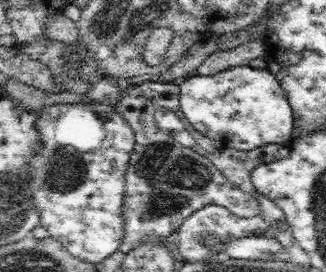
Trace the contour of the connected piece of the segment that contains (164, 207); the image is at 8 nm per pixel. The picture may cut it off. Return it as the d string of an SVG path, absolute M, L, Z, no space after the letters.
M156 78L130 82L115 105L116 112L126 120L134 132L134 153L132 153L125 174L122 219L124 239L119 245L122 253L128 253L142 241L162 241L178 231L187 217L206 206L222 206L242 218L257 216L261 207L258 201L238 188L204 157L189 147L182 147L178 141L164 134L158 128L154 115L158 107L166 107L185 125L197 144L207 153L218 152L221 148L216 140L199 133L184 116L179 105L178 82L161 81Z

